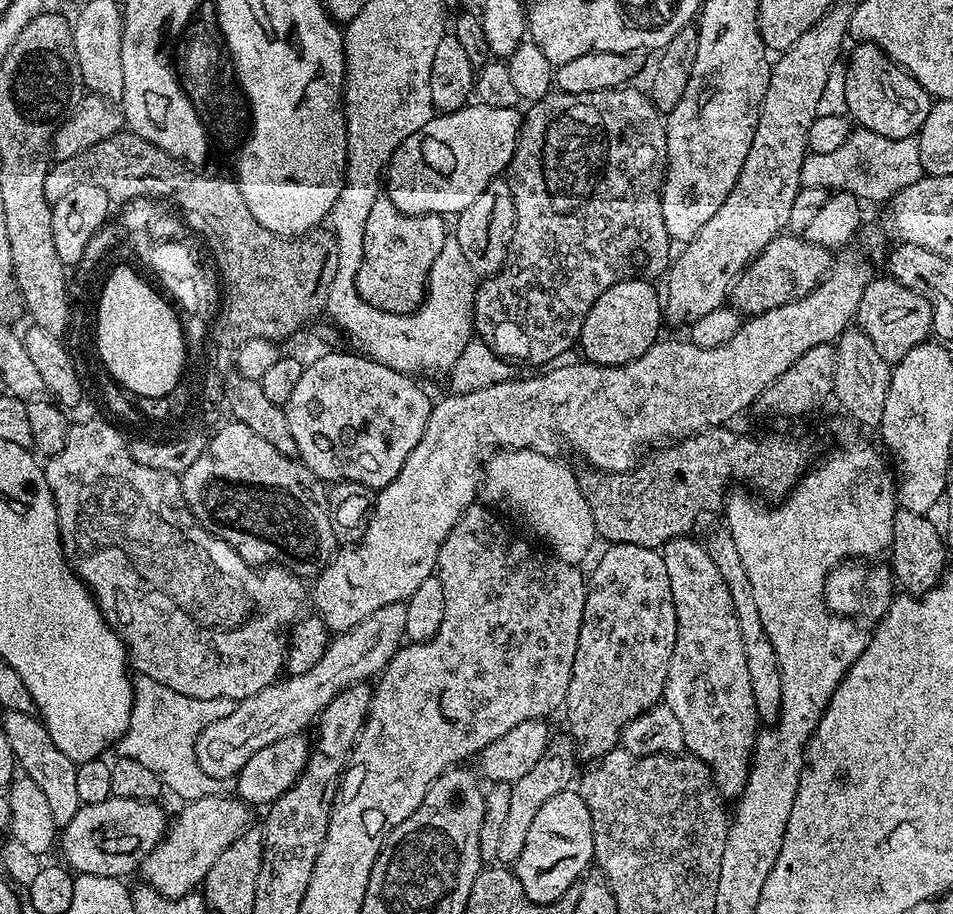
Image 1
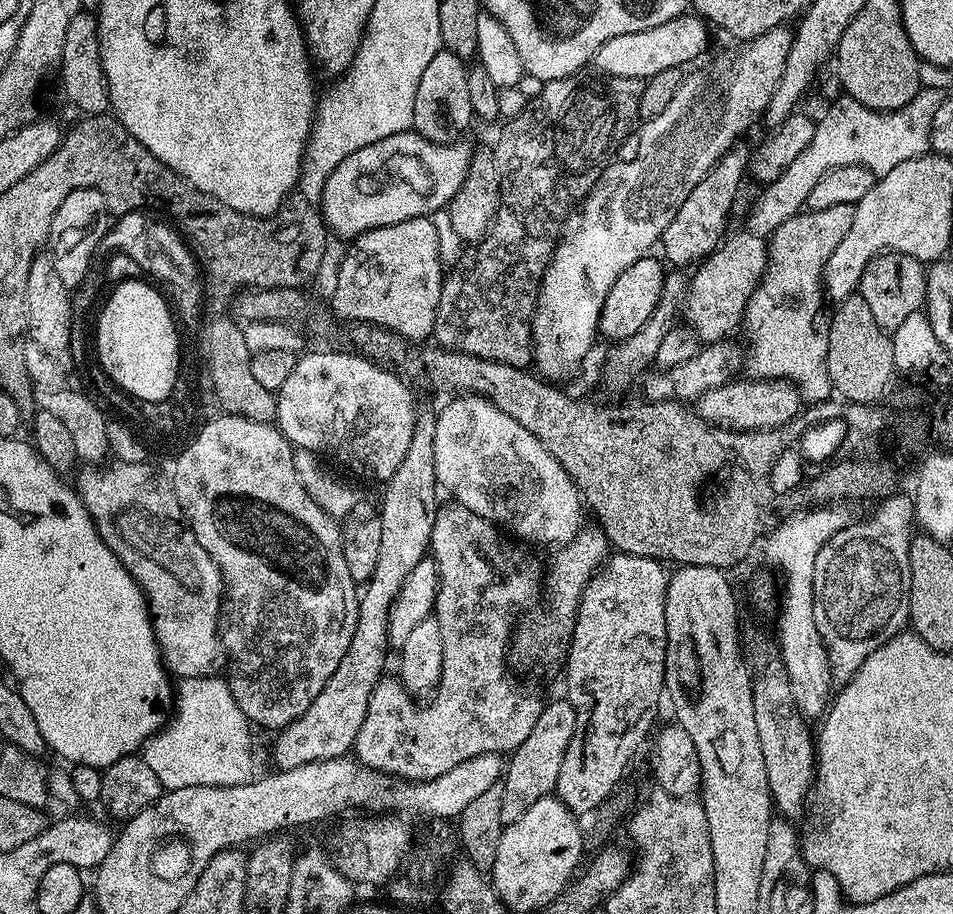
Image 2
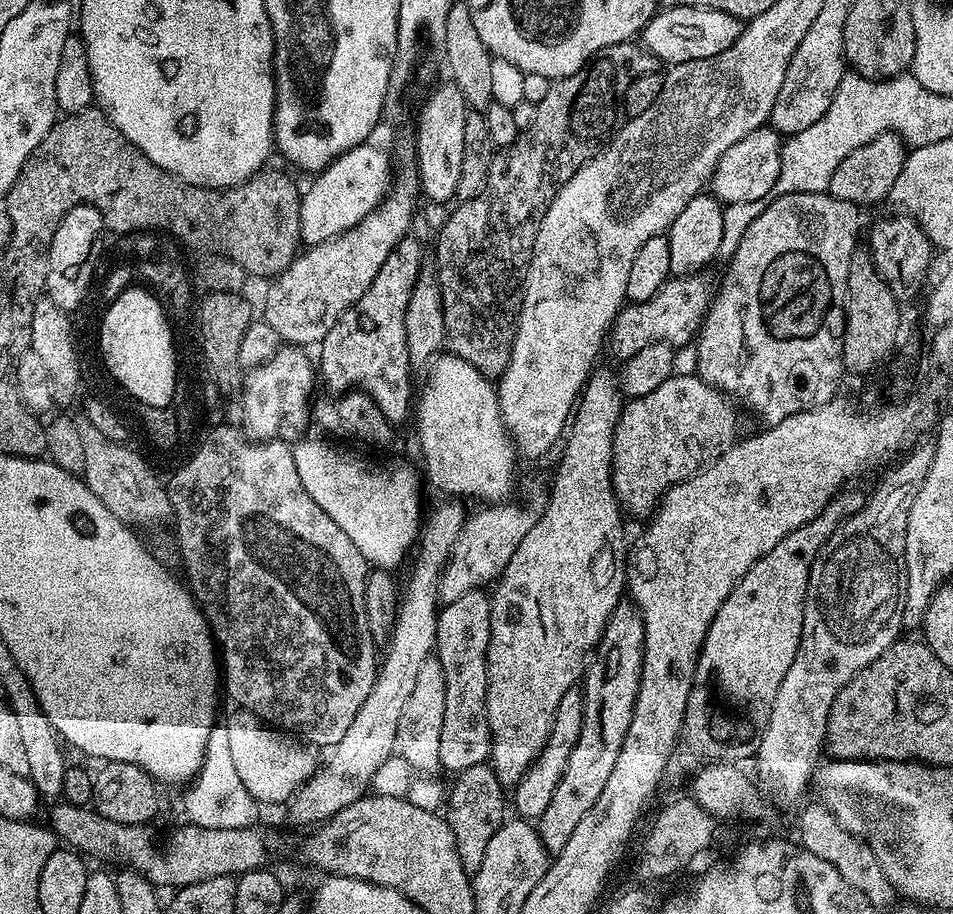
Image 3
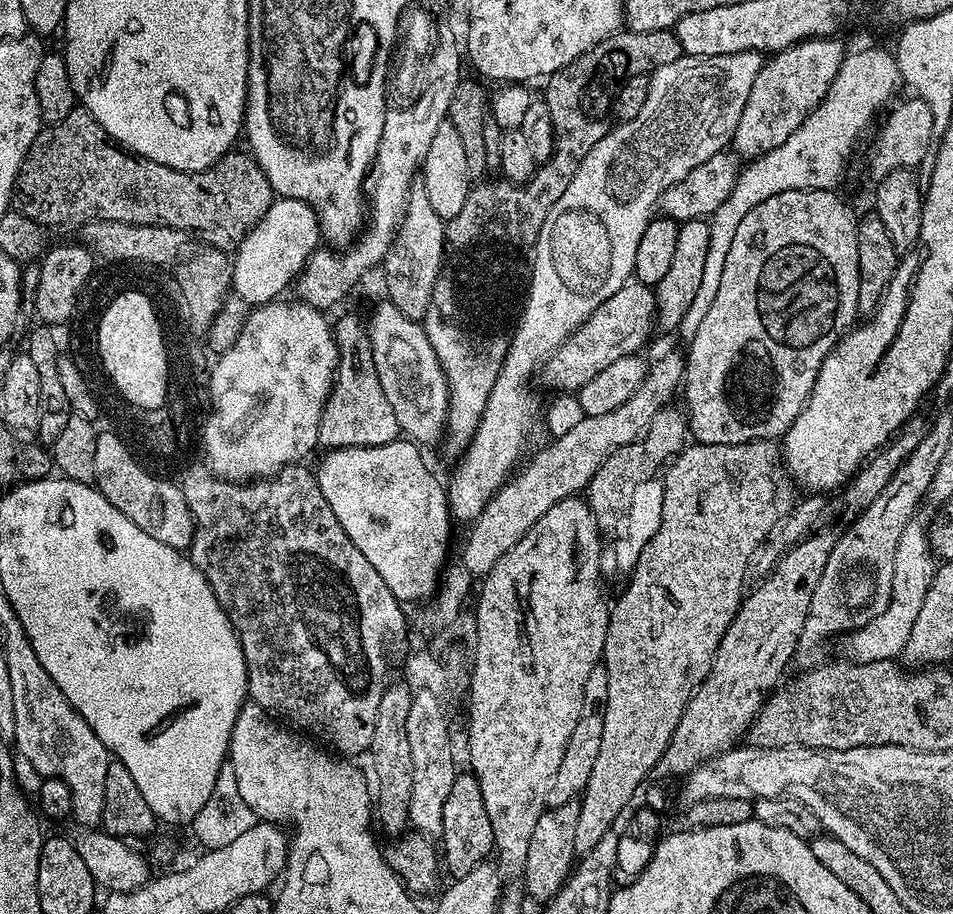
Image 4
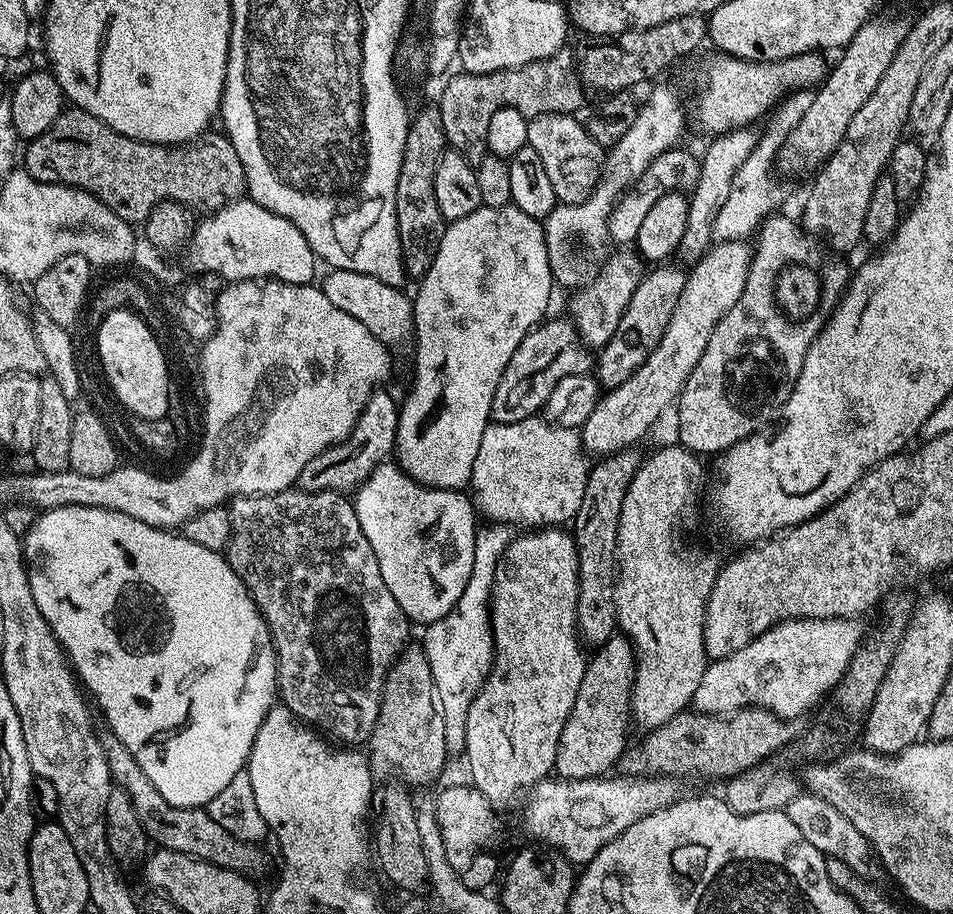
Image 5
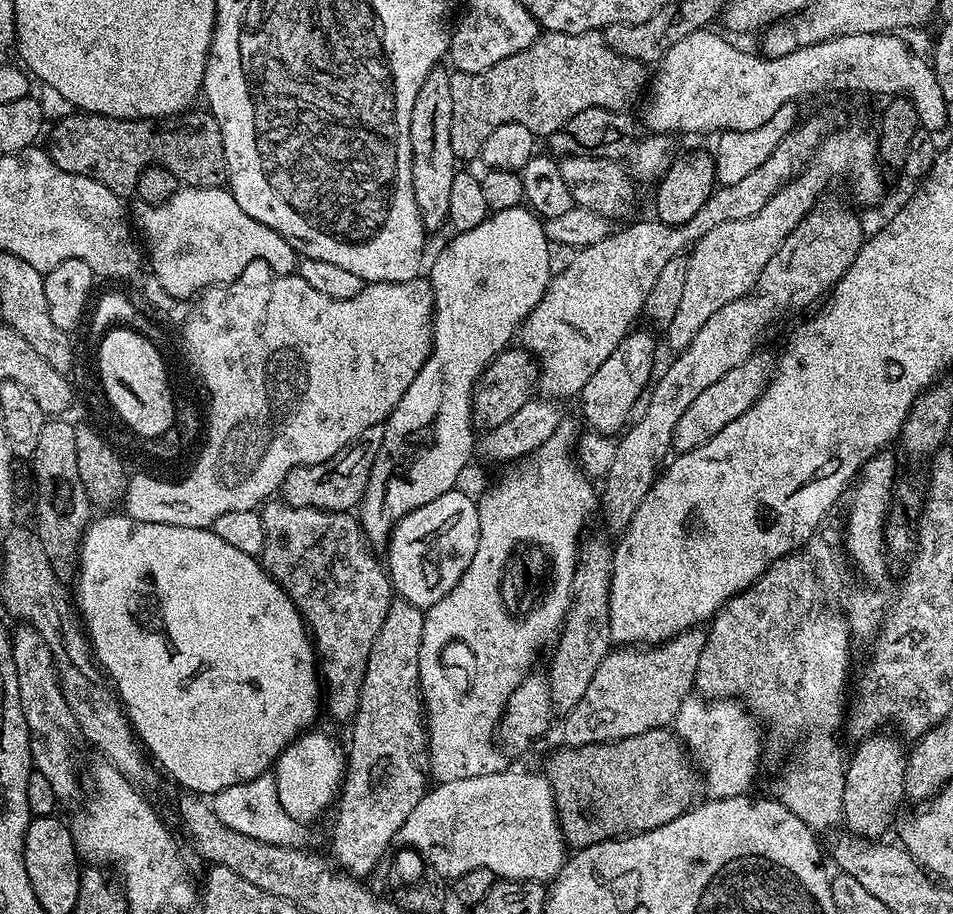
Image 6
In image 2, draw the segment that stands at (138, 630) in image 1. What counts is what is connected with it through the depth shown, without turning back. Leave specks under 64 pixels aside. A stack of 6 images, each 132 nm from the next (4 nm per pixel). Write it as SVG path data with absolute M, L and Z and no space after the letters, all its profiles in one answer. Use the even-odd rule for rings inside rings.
M112 462L109 468L96 467L100 466L84 466L75 473L76 493L86 506L97 534L124 563L124 569L136 579L144 591L144 599L148 602L148 615L152 618L152 629L156 635L156 645L160 648L160 658L164 661L165 668L176 678L217 675L222 668L218 617L221 615L222 601L225 599L224 579L210 554L206 554L206 550L202 550L202 546L194 538L184 519L184 511L178 502L176 492L166 482L164 475L151 464Z

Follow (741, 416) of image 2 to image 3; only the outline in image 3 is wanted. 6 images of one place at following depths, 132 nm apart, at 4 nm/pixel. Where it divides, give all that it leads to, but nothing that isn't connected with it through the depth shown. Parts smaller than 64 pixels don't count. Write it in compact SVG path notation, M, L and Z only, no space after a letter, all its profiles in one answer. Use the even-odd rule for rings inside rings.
M698 374L672 375L666 378L666 382L662 382L662 386L650 390L650 394L631 397L620 409L612 439L612 489L616 491L616 499L619 500L621 509L629 517L649 517L669 486L689 480L709 461L735 444L738 439L735 407L737 408L737 405L731 396L711 388Z

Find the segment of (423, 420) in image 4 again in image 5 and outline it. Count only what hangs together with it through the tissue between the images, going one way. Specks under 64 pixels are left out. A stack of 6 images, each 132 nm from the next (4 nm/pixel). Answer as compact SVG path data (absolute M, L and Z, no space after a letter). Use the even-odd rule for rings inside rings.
M334 268L325 271L322 287L326 298L338 306L338 310L346 310L350 318L358 318L372 334L386 346L404 344L413 339L412 300L404 297L401 289L386 286L386 282L378 282L378 278L370 278L370 274L358 274L354 270Z

